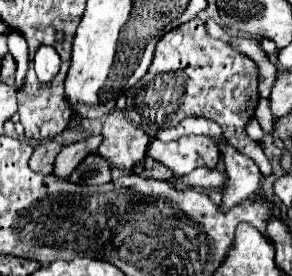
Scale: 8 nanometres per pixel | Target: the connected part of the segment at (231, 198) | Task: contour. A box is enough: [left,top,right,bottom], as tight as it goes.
[220,140,262,210]

